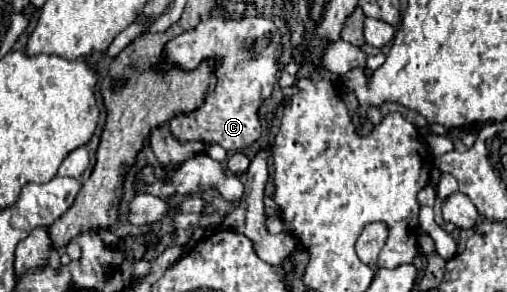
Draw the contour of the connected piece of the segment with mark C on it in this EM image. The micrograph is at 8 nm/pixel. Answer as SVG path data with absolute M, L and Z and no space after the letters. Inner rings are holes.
M222 16L204 18L194 30L184 32L170 40L164 48L164 68L180 66L186 70L196 68L204 58L220 56L222 64L216 68L218 84L200 108L190 114L174 116L168 126L178 140L206 140L220 144L226 152L236 152L250 146L260 138L258 108L272 94L276 74L280 70L278 58L282 54L280 30L270 18L254 16L242 20L226 20ZM254 48L254 52L252 52Z

